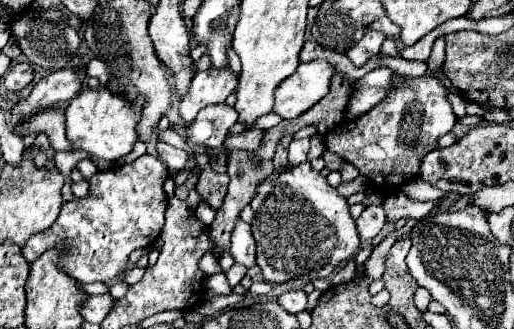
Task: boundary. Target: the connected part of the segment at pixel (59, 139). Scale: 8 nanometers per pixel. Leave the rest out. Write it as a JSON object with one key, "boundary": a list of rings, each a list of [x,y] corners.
{"boundary":[[[49,107],[49,109],[37,111],[35,115],[23,119],[23,123],[19,123],[17,131],[21,135],[45,133],[55,151],[71,151],[73,149],[71,141],[65,135],[65,111],[61,107]]]}

